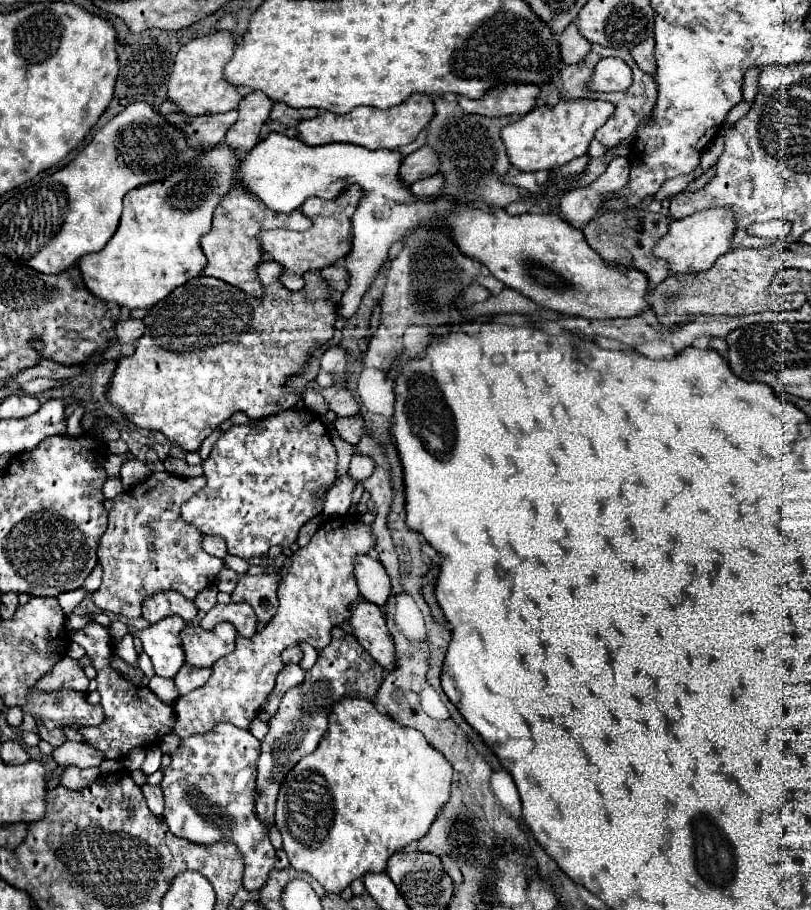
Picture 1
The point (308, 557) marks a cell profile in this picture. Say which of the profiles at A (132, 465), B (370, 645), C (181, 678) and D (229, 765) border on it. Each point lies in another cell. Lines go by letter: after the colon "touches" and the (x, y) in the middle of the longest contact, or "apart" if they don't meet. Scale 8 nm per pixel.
A: apart
B: touches (349, 607)
C: touches (199, 686)
D: touches (215, 726)

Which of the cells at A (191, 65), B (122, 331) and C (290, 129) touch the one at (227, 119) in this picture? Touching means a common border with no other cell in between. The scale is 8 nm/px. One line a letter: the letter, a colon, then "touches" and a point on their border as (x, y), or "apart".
A: touches (197, 115)
B: apart
C: apart

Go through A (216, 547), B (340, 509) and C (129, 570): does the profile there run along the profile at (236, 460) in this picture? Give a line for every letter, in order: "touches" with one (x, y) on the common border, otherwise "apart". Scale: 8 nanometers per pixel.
A: touches (218, 536)
B: touches (329, 488)
C: touches (185, 502)

